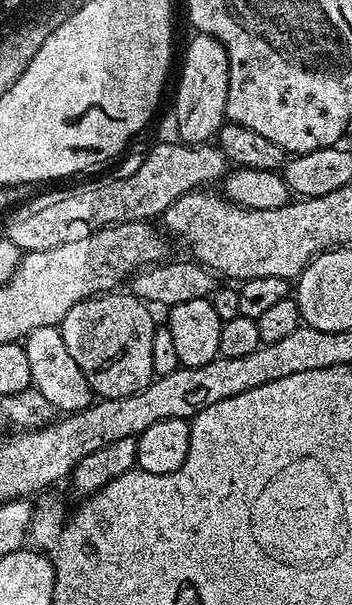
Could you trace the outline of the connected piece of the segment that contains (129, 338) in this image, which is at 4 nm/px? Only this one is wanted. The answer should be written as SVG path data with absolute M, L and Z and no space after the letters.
M104 293L91 299L81 301L65 313L62 323L58 324L61 337L65 337L65 349L69 349L73 361L85 373L85 381L89 381L92 392L99 399L116 399L129 397L141 389L145 389L156 378L153 369L153 333L157 320L151 316L152 308L130 293Z

